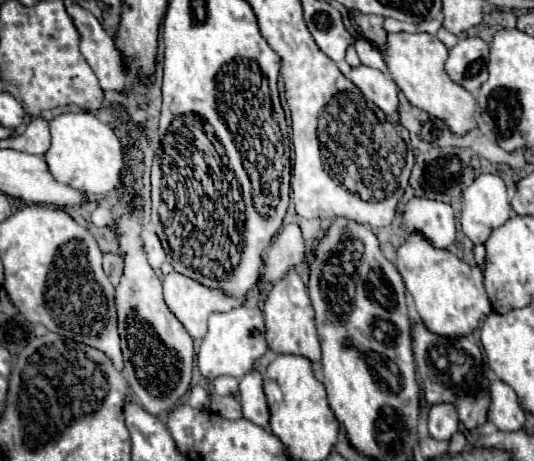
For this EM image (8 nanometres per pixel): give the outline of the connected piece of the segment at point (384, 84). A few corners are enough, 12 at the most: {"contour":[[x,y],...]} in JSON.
{"contour":[[360,64],[346,78],[386,114],[398,112],[398,86]]}

